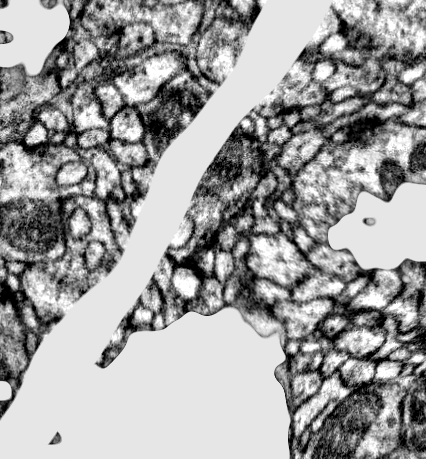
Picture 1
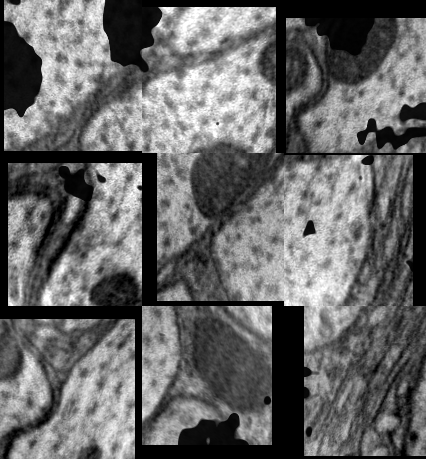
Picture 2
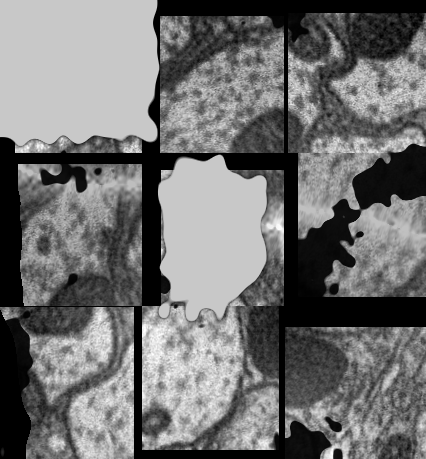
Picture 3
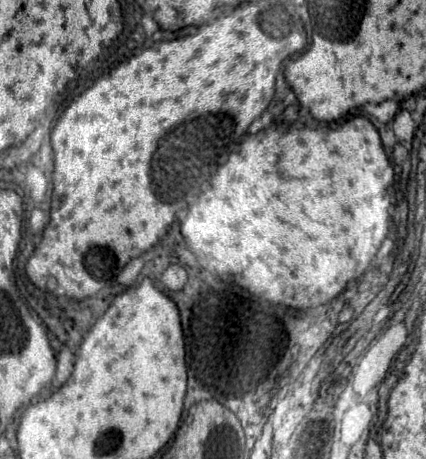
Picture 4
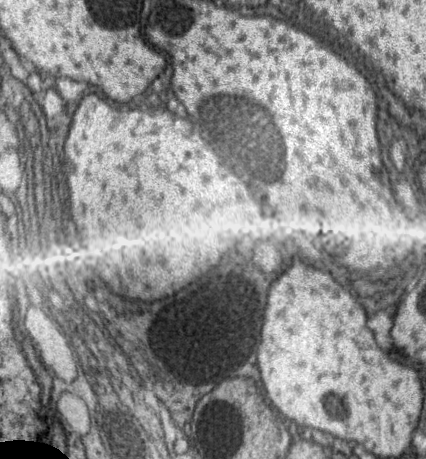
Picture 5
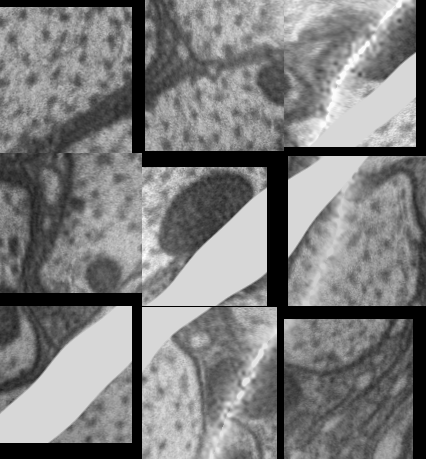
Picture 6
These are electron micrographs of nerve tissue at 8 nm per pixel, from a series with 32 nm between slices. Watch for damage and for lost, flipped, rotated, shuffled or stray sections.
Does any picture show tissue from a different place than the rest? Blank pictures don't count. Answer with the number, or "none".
1

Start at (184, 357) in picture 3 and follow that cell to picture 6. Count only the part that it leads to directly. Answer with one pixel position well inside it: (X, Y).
(147, 441)

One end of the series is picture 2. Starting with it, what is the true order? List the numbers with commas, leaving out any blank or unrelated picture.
2, 3, 6, 4, 5

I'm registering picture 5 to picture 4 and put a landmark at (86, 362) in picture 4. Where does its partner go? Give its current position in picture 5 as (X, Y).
(362, 328)

